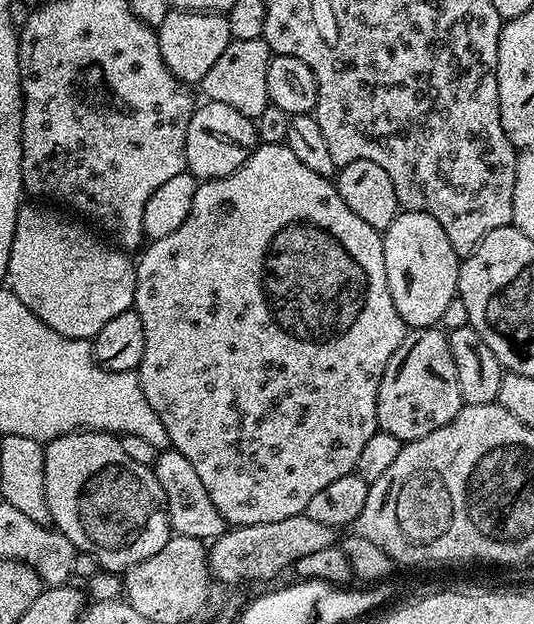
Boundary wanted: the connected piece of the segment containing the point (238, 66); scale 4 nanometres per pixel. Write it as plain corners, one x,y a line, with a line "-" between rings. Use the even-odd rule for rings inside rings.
262,37
254,39
231,40
228,47
224,47
224,55
216,59
216,64
209,69
208,75
200,83
203,98
206,101
224,103
240,115
257,119
260,111
270,104
268,95
268,67
272,54
268,43

